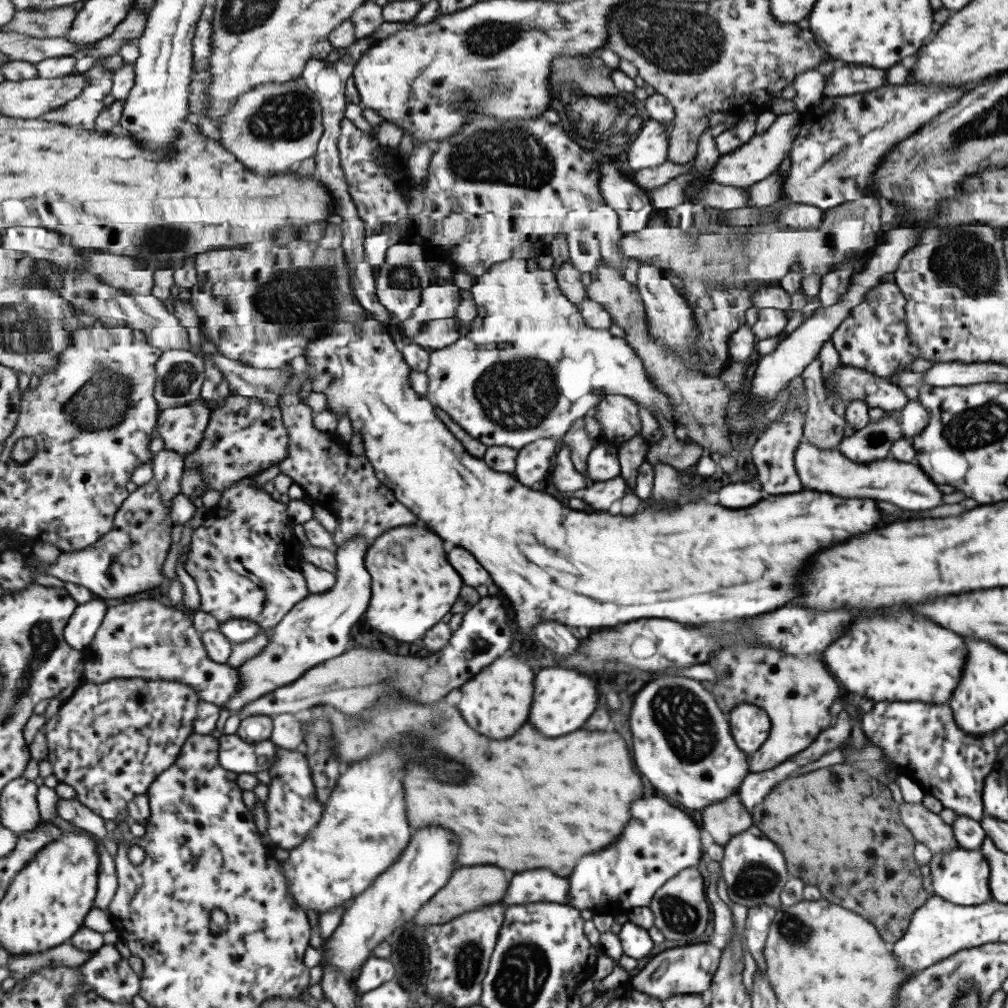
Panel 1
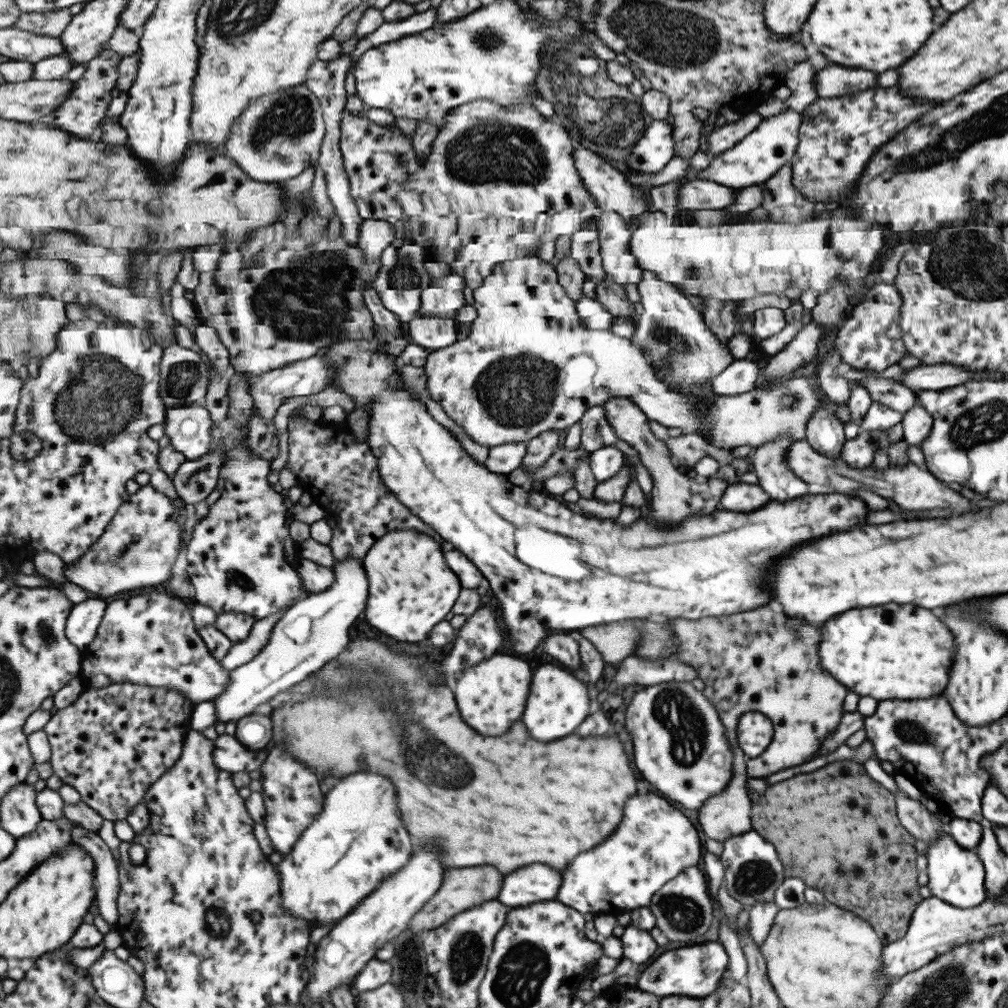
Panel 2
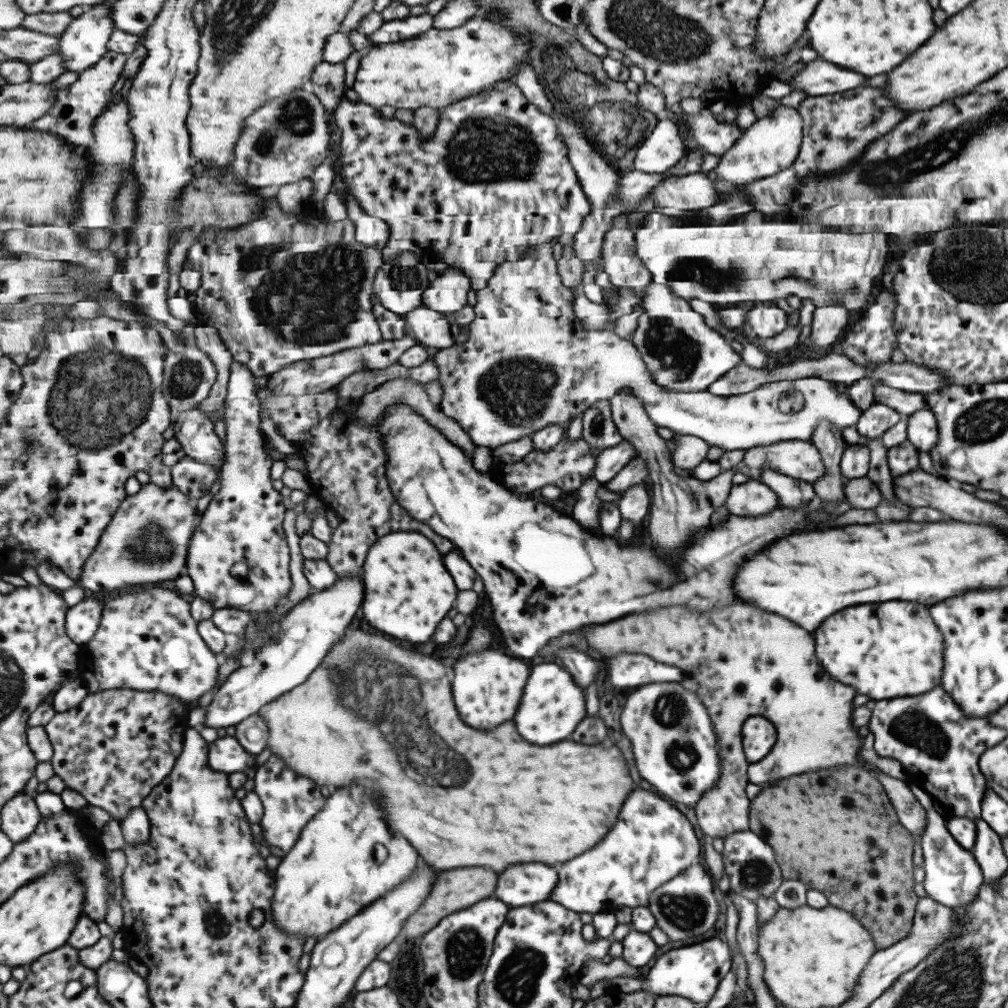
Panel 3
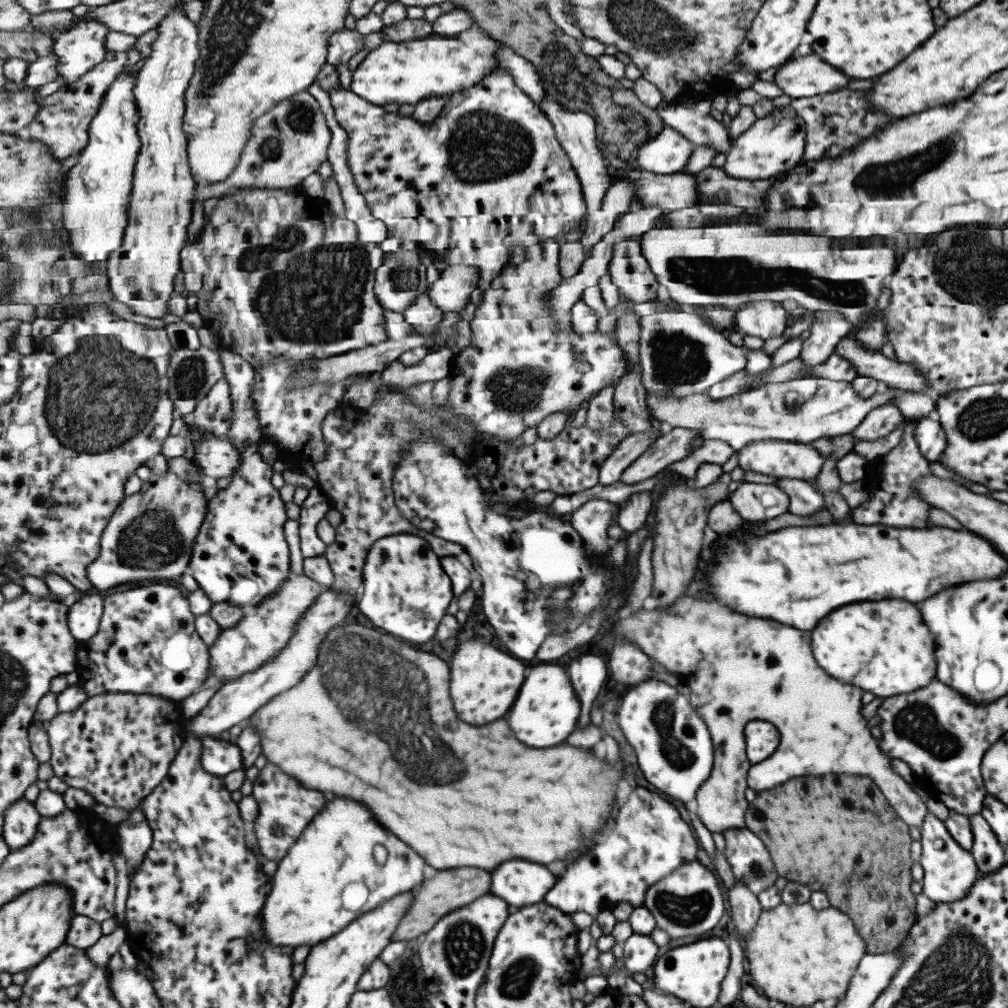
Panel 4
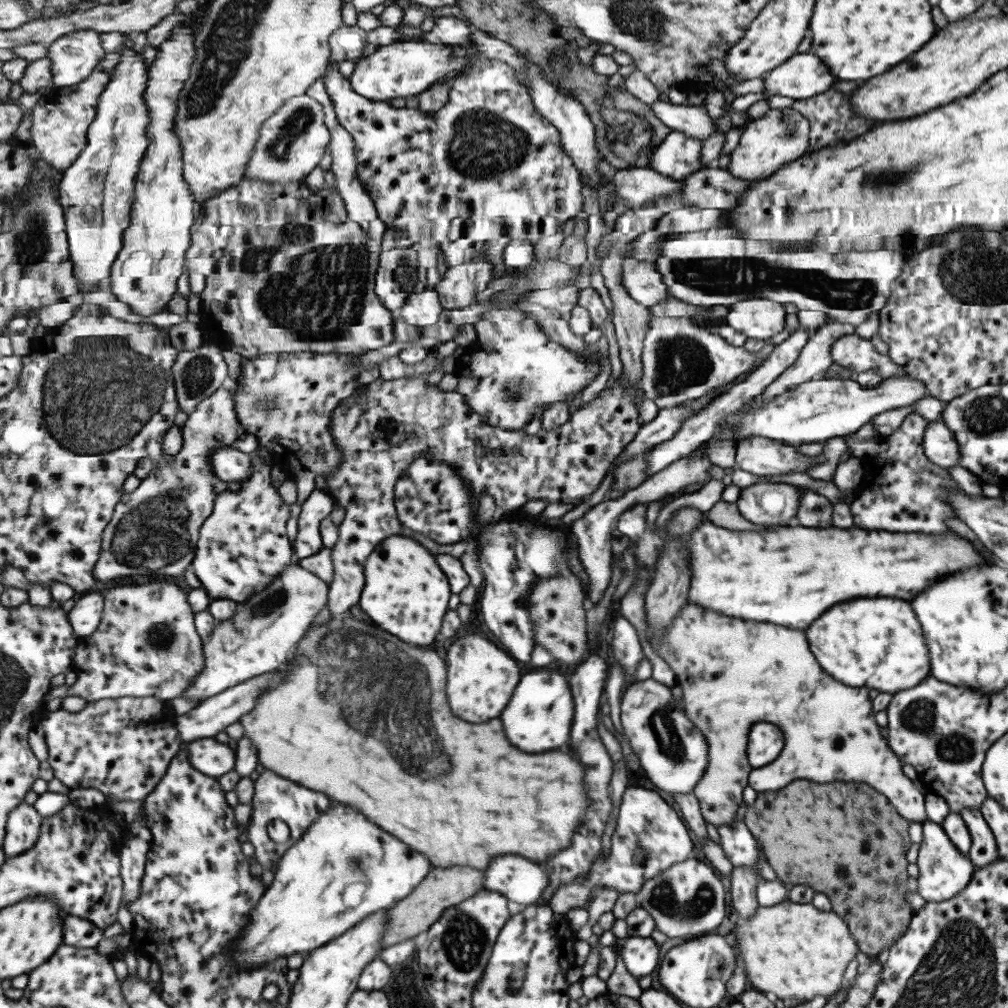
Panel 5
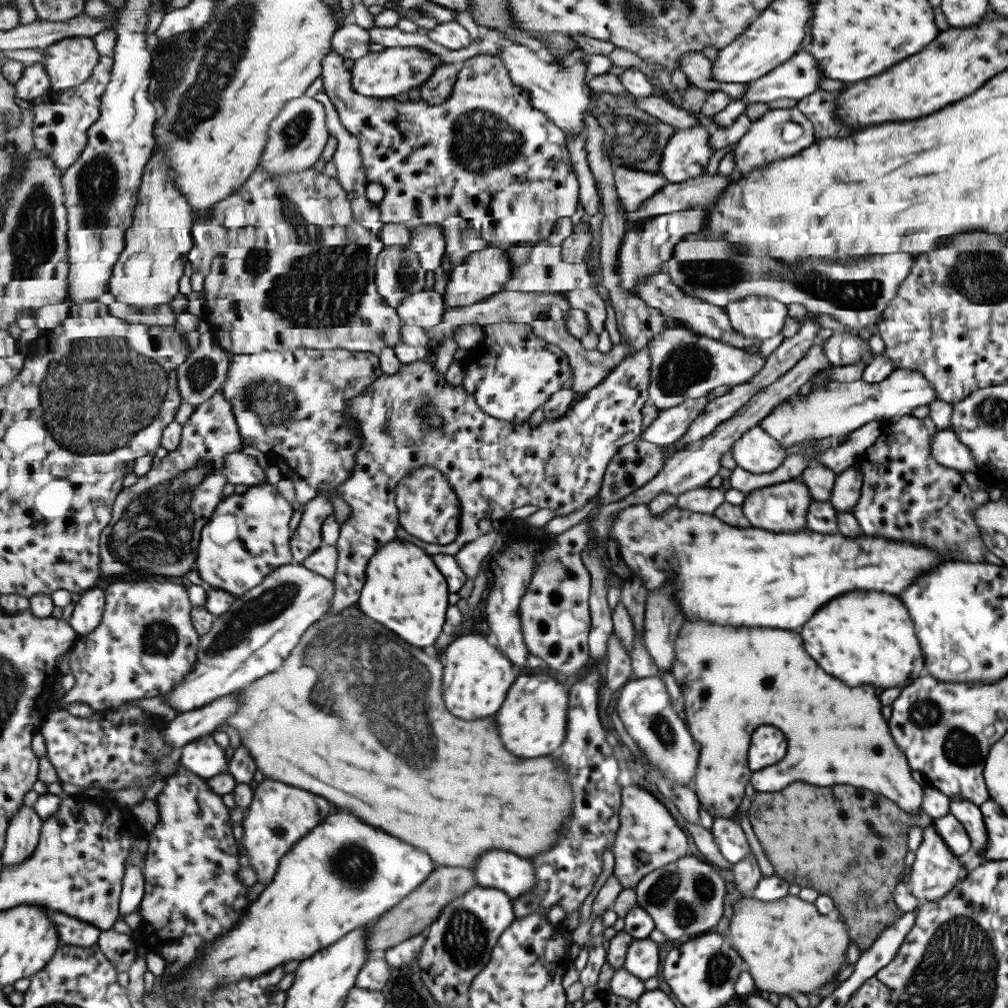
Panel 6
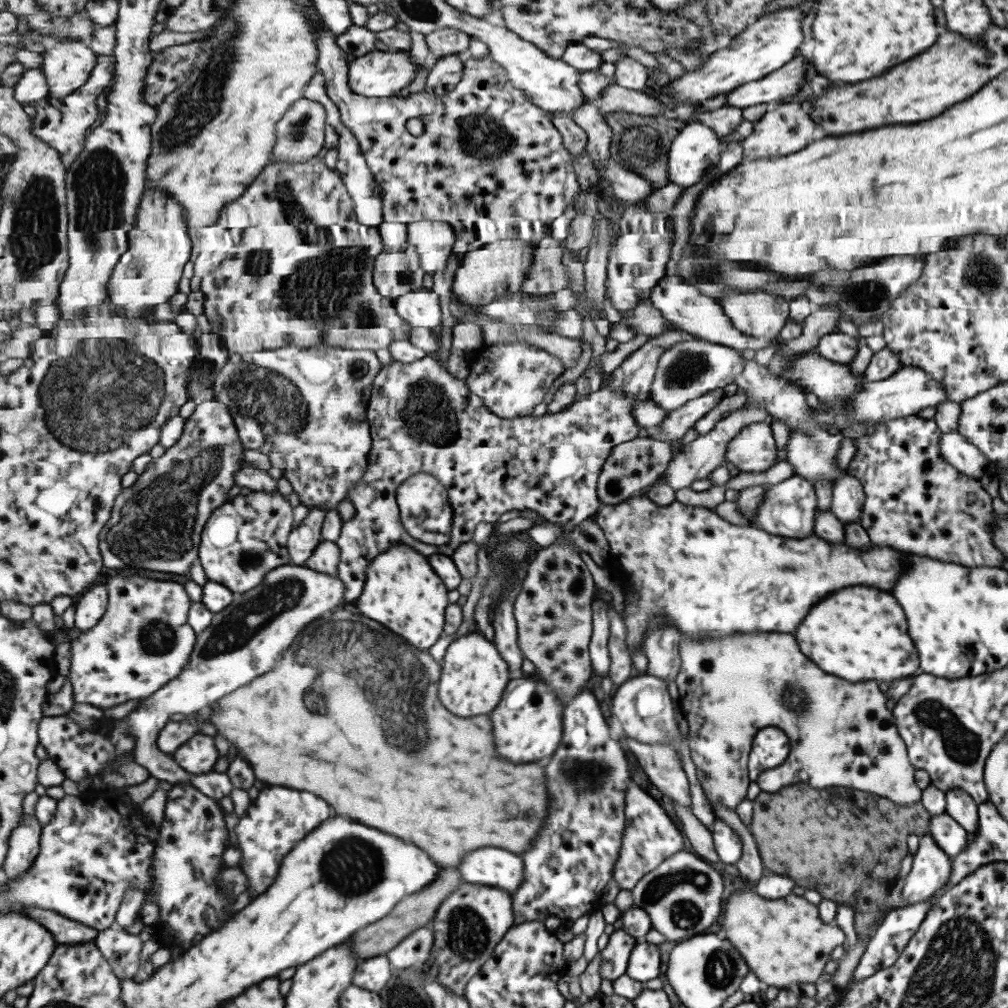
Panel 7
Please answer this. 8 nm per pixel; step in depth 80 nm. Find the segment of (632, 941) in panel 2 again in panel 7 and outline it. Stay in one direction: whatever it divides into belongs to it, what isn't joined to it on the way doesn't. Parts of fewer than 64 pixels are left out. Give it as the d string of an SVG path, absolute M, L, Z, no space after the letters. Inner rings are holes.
M642 939L635 945L634 952L630 956L630 965L626 972L631 978L641 983L658 978L661 970L661 954L659 945Z

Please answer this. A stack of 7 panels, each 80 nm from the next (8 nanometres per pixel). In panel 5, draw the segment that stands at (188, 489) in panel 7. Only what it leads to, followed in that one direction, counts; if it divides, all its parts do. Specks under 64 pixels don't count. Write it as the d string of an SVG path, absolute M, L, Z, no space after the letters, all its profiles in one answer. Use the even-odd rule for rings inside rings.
M220 386L209 398L199 403L197 410L189 415L182 428L183 450L168 461L165 457L160 466L151 471L137 490L125 492L119 501L114 518L103 534L102 552L98 565L95 566L100 588L107 582L127 576L147 576L150 573L166 578L184 576L187 570L193 567L203 524L211 514L214 514L215 502L218 501L218 494L211 484L213 477L217 478L213 465L214 452L217 449L234 446L240 435L241 424L232 392L225 386Z

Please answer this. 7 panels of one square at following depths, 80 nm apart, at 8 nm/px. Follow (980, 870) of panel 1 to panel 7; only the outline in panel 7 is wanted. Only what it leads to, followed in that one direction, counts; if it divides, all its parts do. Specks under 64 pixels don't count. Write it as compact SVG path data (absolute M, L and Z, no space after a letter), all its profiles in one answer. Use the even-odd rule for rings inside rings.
M928 832L918 837L918 847L912 856L910 870L901 887L904 906L932 898L950 875L950 858Z

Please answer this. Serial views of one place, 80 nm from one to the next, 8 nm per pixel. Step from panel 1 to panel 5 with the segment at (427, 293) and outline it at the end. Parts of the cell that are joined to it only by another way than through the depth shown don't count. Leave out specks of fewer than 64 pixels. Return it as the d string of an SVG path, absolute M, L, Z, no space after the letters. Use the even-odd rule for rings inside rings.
M480 254L473 261L448 267L444 277L435 285L435 289L439 294L444 309L461 309L477 304L477 294L483 292L489 286L489 282L494 280L494 266L490 263L490 258Z

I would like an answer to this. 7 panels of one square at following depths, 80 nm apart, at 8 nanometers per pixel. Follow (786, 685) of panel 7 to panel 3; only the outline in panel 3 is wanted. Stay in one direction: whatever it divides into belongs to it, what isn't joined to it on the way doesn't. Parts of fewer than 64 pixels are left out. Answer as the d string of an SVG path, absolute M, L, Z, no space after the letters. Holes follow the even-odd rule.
M733 604L733 606L727 606L727 608L721 608L721 610L715 610L715 612L701 612L700 610L685 610L685 606L675 606L675 608L660 608L659 610L652 610L647 613L635 613L621 618L618 621L608 622L606 625L596 625L590 627L586 630L586 641L593 648L599 650L604 656L604 660L611 657L617 656L618 654L623 654L624 652L631 652L635 654L646 654L650 657L655 658L660 664L672 664L677 668L680 668L682 672L685 672L687 678L693 678L695 682L699 685L699 688L695 692L698 695L699 700L703 703L703 706L706 706L707 714L710 715L710 718L714 723L714 730L717 732L718 737L718 754L722 758L722 768L721 768L721 777L718 779L718 782L715 783L709 790L706 790L705 793L699 797L697 804L694 806L695 818L699 825L699 830L706 836L713 838L724 838L728 834L734 833L735 831L743 831L748 828L748 808L750 805L750 800L745 797L745 786L749 784L753 785L765 785L767 786L771 780L777 780L777 778L787 778L791 774L803 774L803 772L809 772L809 770L819 770L826 769L829 767L838 767L841 765L854 766L865 768L867 772L870 772L870 769L875 769L876 773L870 773L879 784L882 785L890 803L892 804L893 810L896 812L896 817L898 818L898 823L903 826L904 829L907 829L911 834L921 835L924 831L925 825L927 824L925 809L922 807L923 798L919 795L918 792L908 786L906 782L901 780L896 780L895 778L889 778L889 776L883 775L879 769L875 766L863 761L857 761L855 753L861 746L862 740L857 737L857 728L854 728L850 724L851 716L851 699L856 694L854 688L837 682L837 680L830 677L822 668L822 666L817 662L816 656L814 655L814 640L813 635L809 636L810 633L807 632L804 628L785 620L785 618L779 618L767 610L755 610L753 606L745 606L745 604ZM761 715L765 717L776 730L776 739L771 747L771 750L757 762L748 762L744 757L744 752L742 749L742 742L740 741L740 728L742 722L750 716Z

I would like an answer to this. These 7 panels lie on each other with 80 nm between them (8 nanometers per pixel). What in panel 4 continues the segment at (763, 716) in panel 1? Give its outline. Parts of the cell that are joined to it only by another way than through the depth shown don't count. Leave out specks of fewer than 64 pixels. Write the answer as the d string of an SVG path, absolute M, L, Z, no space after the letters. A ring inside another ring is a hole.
M752 720L745 723L744 751L750 765L765 760L777 748L779 733L777 729L764 720Z

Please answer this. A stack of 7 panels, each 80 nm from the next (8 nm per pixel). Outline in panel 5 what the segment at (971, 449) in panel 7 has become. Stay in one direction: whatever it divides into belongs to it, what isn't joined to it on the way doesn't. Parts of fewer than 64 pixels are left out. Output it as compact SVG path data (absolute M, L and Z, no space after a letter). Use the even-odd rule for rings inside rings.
M943 421L928 422L922 436L924 457L943 468L958 465L958 446L953 437Z

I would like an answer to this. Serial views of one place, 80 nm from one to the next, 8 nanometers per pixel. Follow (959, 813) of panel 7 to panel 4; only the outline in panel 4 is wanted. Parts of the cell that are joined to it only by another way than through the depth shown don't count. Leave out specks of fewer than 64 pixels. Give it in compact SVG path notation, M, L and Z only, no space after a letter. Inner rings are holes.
M979 813L968 815L967 818L972 830L972 847L969 851L977 870L982 874L999 870L1006 862L1004 848L995 833Z

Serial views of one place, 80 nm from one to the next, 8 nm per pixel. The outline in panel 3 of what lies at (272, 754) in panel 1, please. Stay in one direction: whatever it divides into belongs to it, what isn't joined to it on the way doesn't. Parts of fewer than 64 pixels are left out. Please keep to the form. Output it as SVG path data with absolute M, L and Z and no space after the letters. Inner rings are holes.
M225 735L210 743L210 765L227 774L243 772L257 768L257 755L247 752L237 737Z

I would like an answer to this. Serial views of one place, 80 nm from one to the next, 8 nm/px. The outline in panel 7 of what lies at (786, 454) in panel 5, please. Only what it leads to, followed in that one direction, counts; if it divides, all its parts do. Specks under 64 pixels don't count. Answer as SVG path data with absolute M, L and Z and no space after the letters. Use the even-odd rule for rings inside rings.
M752 422L727 443L724 460L739 471L763 472L774 464L777 451L768 423Z

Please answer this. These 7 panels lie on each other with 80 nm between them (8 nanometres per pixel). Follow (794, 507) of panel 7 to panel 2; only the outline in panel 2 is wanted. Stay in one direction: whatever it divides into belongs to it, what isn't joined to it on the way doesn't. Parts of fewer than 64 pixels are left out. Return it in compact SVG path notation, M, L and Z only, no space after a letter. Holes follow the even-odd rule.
M736 481L727 485L723 491L721 507L729 512L753 512L767 502L771 502L771 498L758 483Z

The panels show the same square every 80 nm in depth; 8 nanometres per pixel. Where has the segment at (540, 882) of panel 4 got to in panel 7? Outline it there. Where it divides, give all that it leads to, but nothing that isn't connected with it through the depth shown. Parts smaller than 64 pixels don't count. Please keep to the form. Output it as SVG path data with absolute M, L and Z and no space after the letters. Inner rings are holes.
M481 848L469 854L459 870L464 882L491 884L513 894L526 879L525 867L523 856L503 848Z

